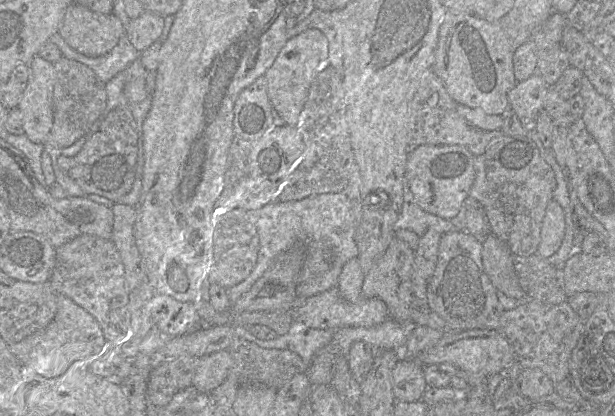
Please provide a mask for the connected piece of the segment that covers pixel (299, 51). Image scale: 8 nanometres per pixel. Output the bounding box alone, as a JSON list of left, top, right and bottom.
[264,29,328,128]

